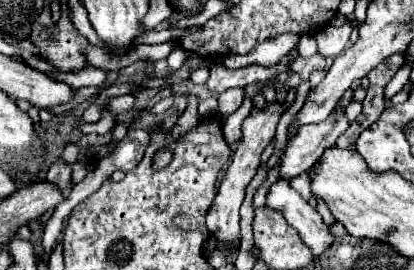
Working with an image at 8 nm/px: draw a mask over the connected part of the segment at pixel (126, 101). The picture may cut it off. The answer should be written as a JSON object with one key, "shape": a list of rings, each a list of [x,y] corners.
{"shape":[[[128,94],[128,96],[118,96],[118,98],[108,100],[106,106],[110,106],[110,110],[112,110],[114,116],[118,116],[118,114],[126,114],[126,112],[134,110],[136,108],[136,100],[134,100],[134,96]]]}

